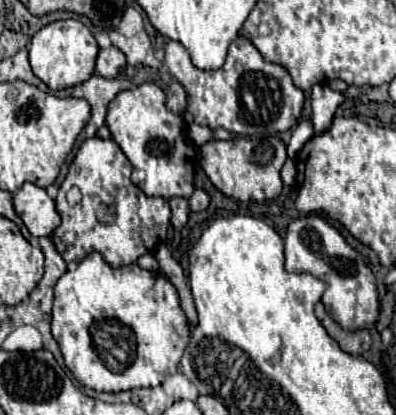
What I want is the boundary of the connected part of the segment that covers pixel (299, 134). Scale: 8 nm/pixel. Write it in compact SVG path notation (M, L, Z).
M301 120L301 122L297 124L297 128L293 130L291 142L289 142L289 146L287 146L289 158L293 158L293 156L303 148L303 144L305 144L311 136L313 136L313 124L311 124L311 120Z

